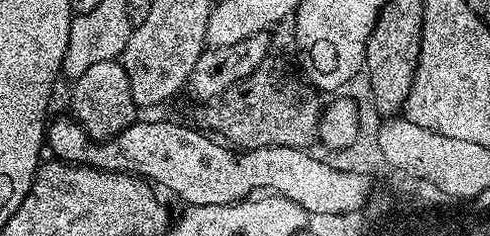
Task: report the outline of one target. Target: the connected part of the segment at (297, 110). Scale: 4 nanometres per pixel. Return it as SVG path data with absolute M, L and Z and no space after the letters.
M268 59L222 97L204 104L202 128L214 131L228 146L239 151L261 147L307 149L319 136L320 94L306 80L294 77L283 61Z

